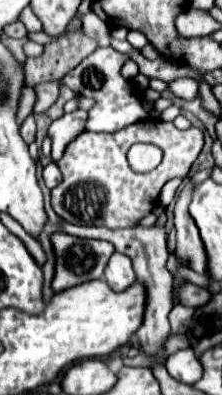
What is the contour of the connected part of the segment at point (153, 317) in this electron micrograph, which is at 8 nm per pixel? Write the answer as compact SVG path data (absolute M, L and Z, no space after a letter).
M64 222L62 230L66 234L78 236L78 238L96 238L96 240L108 240L116 246L118 252L126 254L132 258L132 266L136 272L138 282L142 282L148 290L148 302L146 302L146 314L140 330L136 332L138 342L140 342L140 352L146 356L160 356L164 352L164 342L170 334L170 324L168 324L168 314L172 310L172 276L166 268L168 262L168 250L166 250L166 228L164 226L132 226L132 228L120 228L120 230L110 230L110 228L88 228L88 226L74 226Z

